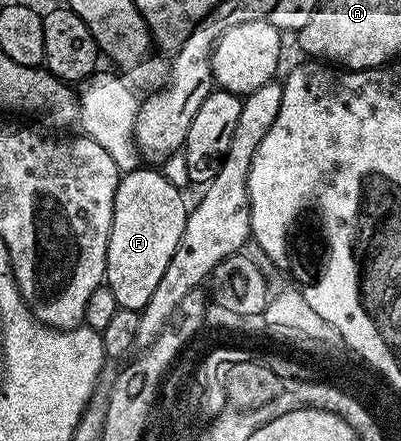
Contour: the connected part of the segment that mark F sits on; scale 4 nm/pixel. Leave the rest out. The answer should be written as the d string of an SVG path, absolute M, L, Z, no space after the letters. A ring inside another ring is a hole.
M139 167L121 174L114 196L112 231L108 239L105 284L116 295L120 309L141 311L152 299L152 291L160 284L176 243L184 235L188 201L182 198L183 190L166 178L165 172L154 167Z

